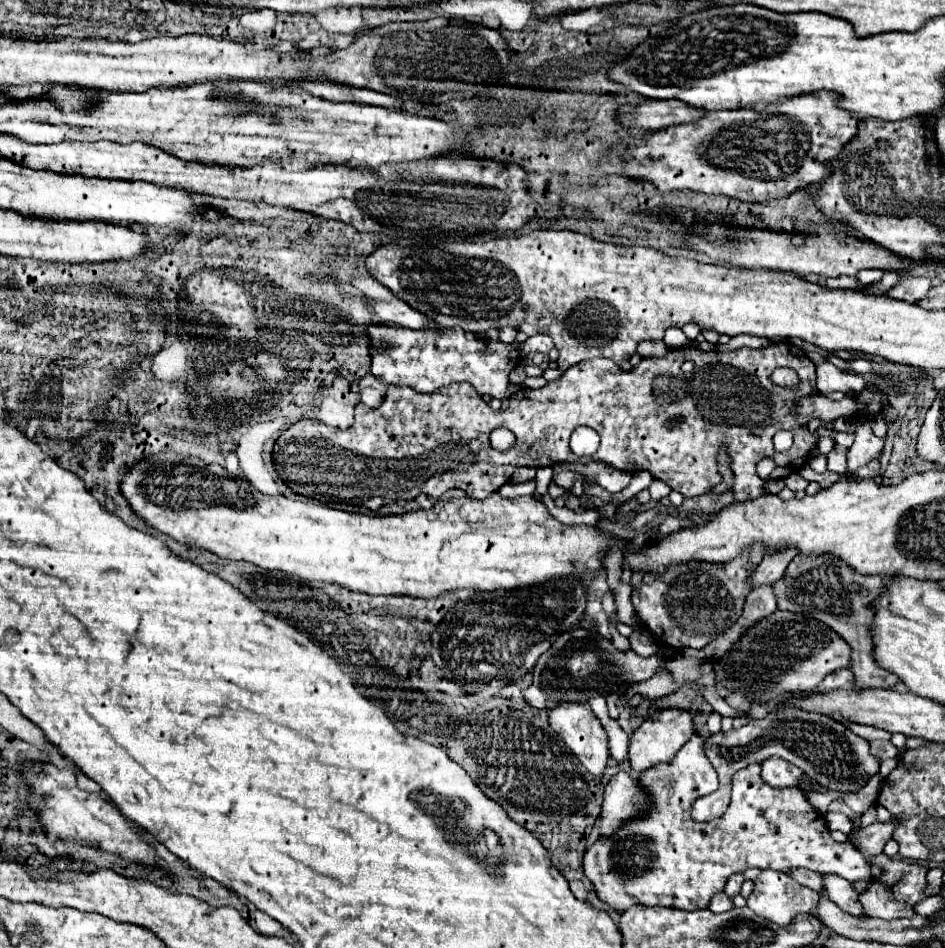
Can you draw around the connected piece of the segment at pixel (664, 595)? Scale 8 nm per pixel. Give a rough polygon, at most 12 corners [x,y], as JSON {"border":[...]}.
{"border":[[760,550],[648,578],[632,604],[658,644],[704,648],[742,614]]}

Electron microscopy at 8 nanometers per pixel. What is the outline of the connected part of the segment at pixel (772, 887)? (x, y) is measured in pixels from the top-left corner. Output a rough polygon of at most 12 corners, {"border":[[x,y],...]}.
{"border":[[762,870],[746,900],[760,918],[788,926],[814,916],[820,892]]}

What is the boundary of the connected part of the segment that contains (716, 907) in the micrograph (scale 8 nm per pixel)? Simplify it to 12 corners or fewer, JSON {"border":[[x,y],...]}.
{"border":[[718,892],[712,896],[708,908],[712,912],[730,910],[734,904],[724,894]]}

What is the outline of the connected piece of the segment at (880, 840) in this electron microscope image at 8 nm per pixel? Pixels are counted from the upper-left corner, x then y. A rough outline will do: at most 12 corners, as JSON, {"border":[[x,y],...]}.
{"border":[[898,818],[874,822],[856,834],[860,852],[880,854],[900,826]]}

